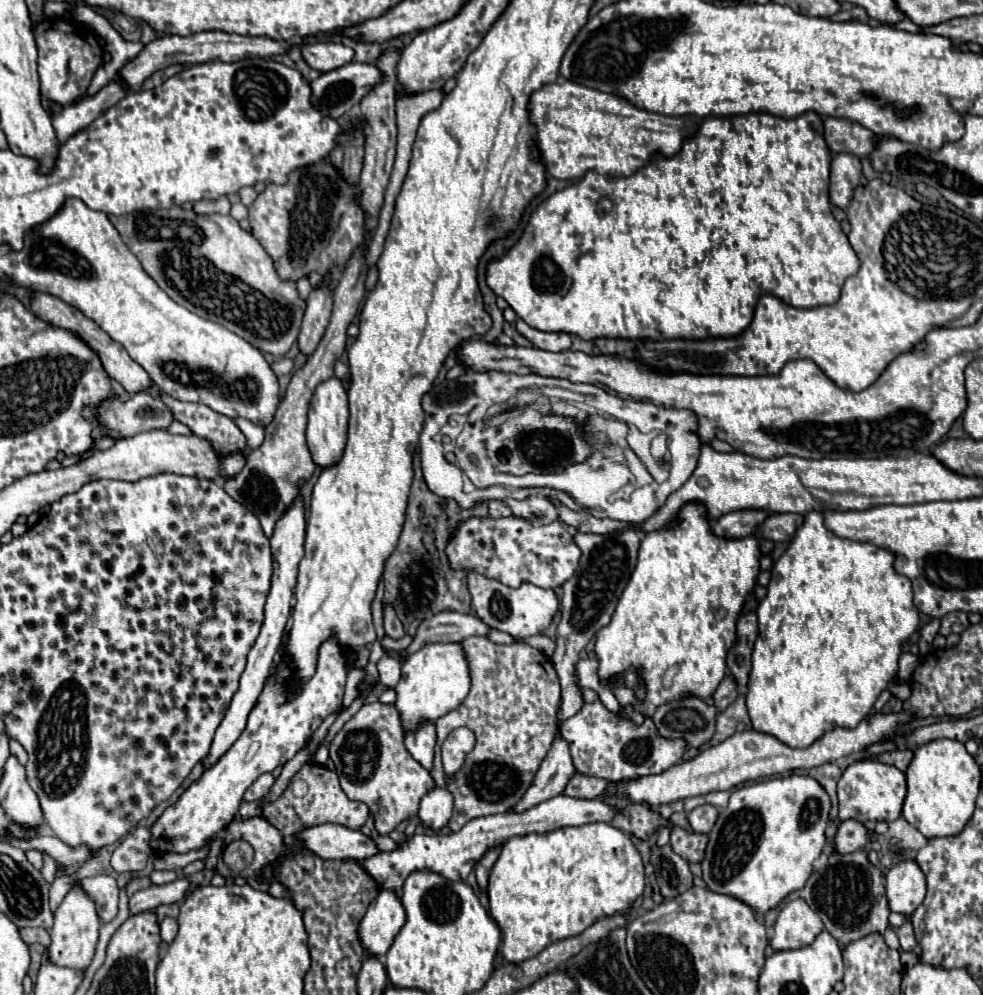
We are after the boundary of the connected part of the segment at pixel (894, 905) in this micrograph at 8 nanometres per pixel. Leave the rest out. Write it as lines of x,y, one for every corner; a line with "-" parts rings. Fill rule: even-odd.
901,860
887,872
887,902
891,912
911,916
925,898
925,878
913,860

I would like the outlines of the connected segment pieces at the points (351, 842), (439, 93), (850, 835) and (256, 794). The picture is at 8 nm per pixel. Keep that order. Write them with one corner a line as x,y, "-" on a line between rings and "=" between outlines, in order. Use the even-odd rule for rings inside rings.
335,824
307,828
297,836
303,848
315,852
323,860
357,860
363,864
367,858
379,852
371,836
365,836
361,830
=
431,90
427,94
415,94
415,96
399,96
397,98
397,128
399,128
399,142
397,142
397,156
395,156
395,166
393,166
393,172
391,172
391,178
389,178
389,186
385,190
385,200
383,200
383,208
381,208
381,214
379,214
379,224
375,228
375,234
373,234
373,240
369,244
369,252
365,256
365,264
367,264
367,270
371,270
375,264
377,264
377,258
381,256
383,252
383,242
387,238
387,232
389,232
389,224
391,224
391,218
393,218
393,210
395,210
395,198
401,190
401,184
403,184
403,178
407,174
407,166
409,166
409,160
411,160
411,146
415,142
415,132
417,132
417,126
421,122
421,118
431,112
431,110
437,110
441,100
445,98
445,92
443,90
=
855,820
841,822
835,838
833,838
833,852
837,854
851,854
855,850
861,850
869,844
869,828
865,824
=
261,774
245,792
245,802
255,802
255,800
263,800
267,796
267,792
271,790
275,778
271,774

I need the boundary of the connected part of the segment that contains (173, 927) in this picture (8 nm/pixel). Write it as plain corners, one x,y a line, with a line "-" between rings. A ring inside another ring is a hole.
165,918
161,922
161,938
163,938
163,942
171,944
175,936
177,936
177,920
175,918

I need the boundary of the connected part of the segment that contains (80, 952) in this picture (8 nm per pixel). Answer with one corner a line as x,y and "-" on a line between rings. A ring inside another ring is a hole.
73,888
61,902
61,906
53,914
53,928
51,928
51,944
47,946
47,960
55,966
67,966
73,970
85,970
93,956
95,956
95,946
99,938
99,916
95,914
95,902
83,894
83,890

